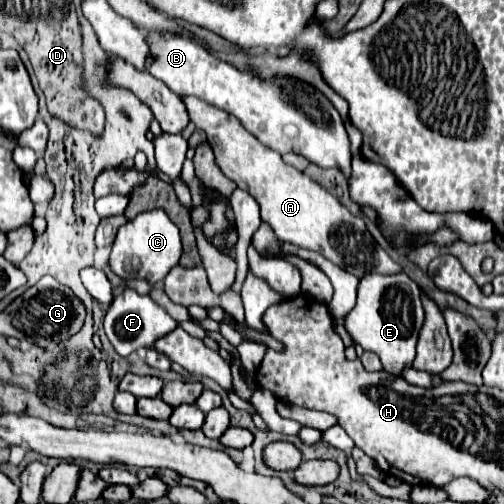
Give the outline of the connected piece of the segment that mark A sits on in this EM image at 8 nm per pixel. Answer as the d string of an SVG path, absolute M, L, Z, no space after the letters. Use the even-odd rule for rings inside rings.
M182 96L182 102L186 104L190 120L196 124L196 128L206 132L218 168L224 172L224 176L234 180L238 188L250 192L260 206L262 222L274 230L278 240L320 252L324 258L358 278L362 278L366 272L378 270L380 274L402 272L402 268L380 246L376 250L374 238L366 230L366 224L360 216L352 216L340 204L340 200L336 200L318 182L312 182L312 178L308 178L304 172L286 164L276 150L260 144L258 140L254 144L254 136L238 118L196 96Z

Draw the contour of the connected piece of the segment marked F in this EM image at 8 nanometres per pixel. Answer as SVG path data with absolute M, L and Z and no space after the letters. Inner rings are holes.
M126 288L122 296L114 298L104 318L104 332L120 356L130 356L140 348L152 348L156 338L162 338L162 334L170 334L176 326L178 322L172 320L162 306L158 306L150 296L140 296L132 288Z

